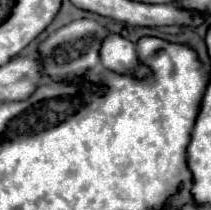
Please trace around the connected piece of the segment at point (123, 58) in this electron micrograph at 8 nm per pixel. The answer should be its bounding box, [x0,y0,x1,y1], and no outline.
[99,34,149,78]

